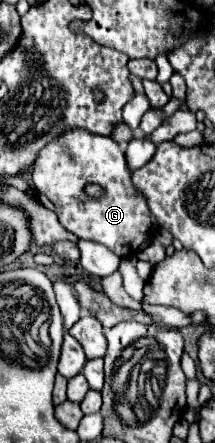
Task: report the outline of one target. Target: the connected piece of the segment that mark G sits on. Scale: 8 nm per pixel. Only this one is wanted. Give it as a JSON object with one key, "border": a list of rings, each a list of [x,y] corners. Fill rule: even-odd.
{"border":[[[72,130],[46,144],[32,170],[36,198],[52,210],[60,224],[82,240],[104,244],[116,256],[124,256],[124,246],[138,250],[158,232],[156,218],[150,214],[144,196],[134,190],[122,148],[110,136],[96,136]],[[86,184],[100,184],[106,194],[94,200],[84,194]]]}

